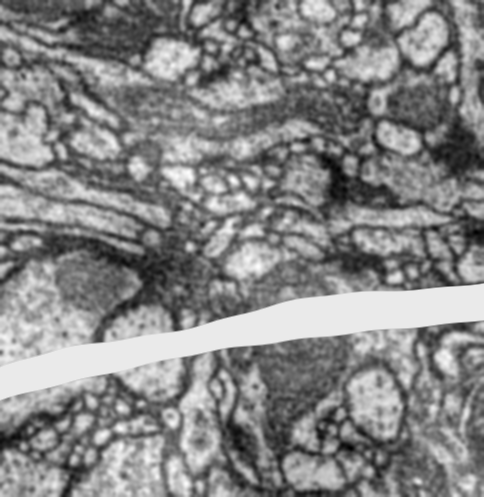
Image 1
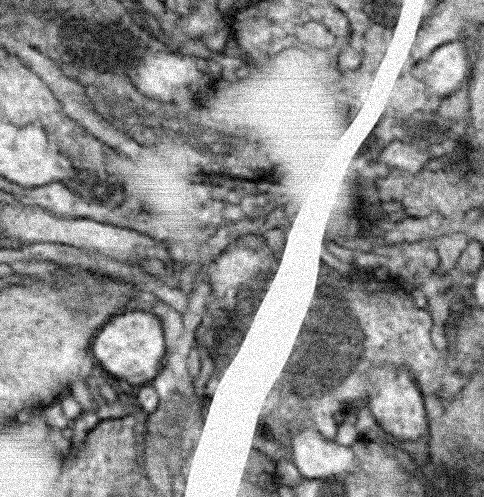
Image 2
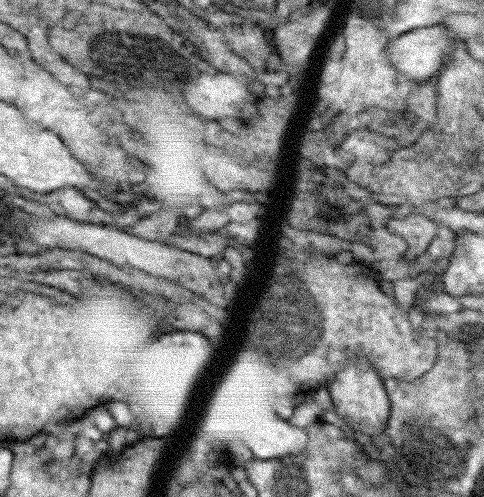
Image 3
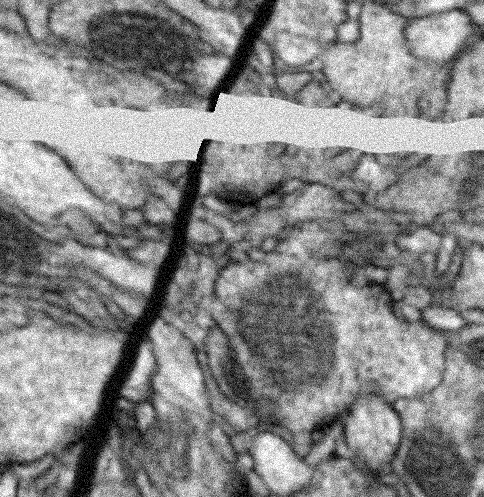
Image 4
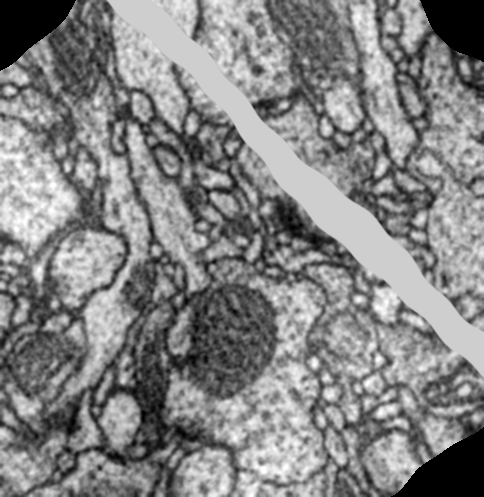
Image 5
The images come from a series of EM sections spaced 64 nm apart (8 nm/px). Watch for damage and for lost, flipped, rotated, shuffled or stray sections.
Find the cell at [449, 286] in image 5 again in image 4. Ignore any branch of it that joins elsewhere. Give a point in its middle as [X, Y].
[377, 71]

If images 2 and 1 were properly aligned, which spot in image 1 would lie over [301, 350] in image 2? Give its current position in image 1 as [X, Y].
[285, 359]

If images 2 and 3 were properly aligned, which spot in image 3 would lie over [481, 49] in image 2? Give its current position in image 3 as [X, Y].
[450, 37]

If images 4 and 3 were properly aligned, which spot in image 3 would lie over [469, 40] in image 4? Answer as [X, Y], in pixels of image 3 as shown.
[454, 55]

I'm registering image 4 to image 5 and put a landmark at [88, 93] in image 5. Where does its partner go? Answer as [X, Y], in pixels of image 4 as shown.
[41, 262]

